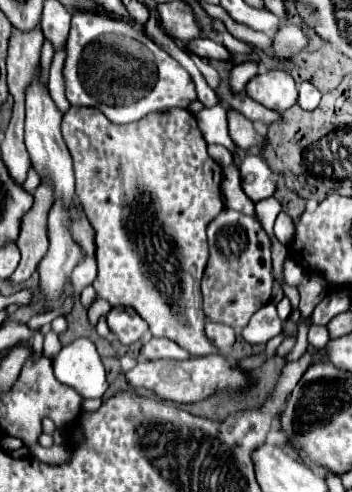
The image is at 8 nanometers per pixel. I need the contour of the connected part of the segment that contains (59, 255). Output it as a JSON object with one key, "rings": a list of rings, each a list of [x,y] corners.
{"rings":[[[54,205],[54,209],[48,215],[48,227],[50,227],[50,249],[38,265],[40,289],[48,299],[58,299],[62,295],[64,283],[70,279],[70,269],[74,269],[78,257],[82,257],[82,249],[72,241],[70,235],[70,207],[62,209],[62,205]]]}

